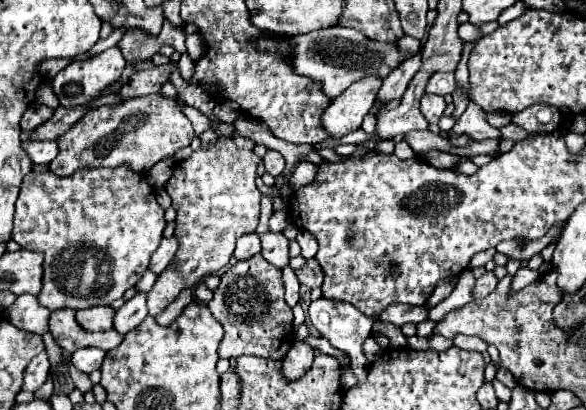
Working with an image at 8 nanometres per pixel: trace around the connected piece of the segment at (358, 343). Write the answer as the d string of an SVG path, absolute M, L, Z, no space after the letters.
M318 299L312 301L308 307L308 321L320 331L322 337L326 337L332 347L336 347L338 351L346 353L348 357L352 357L352 371L358 377L358 383L362 383L366 379L366 367L368 367L368 359L364 357L364 341L370 337L372 333L372 325L374 325L374 317L368 317L364 313L360 313L354 305L350 303L340 303L340 301L330 301L330 299Z

